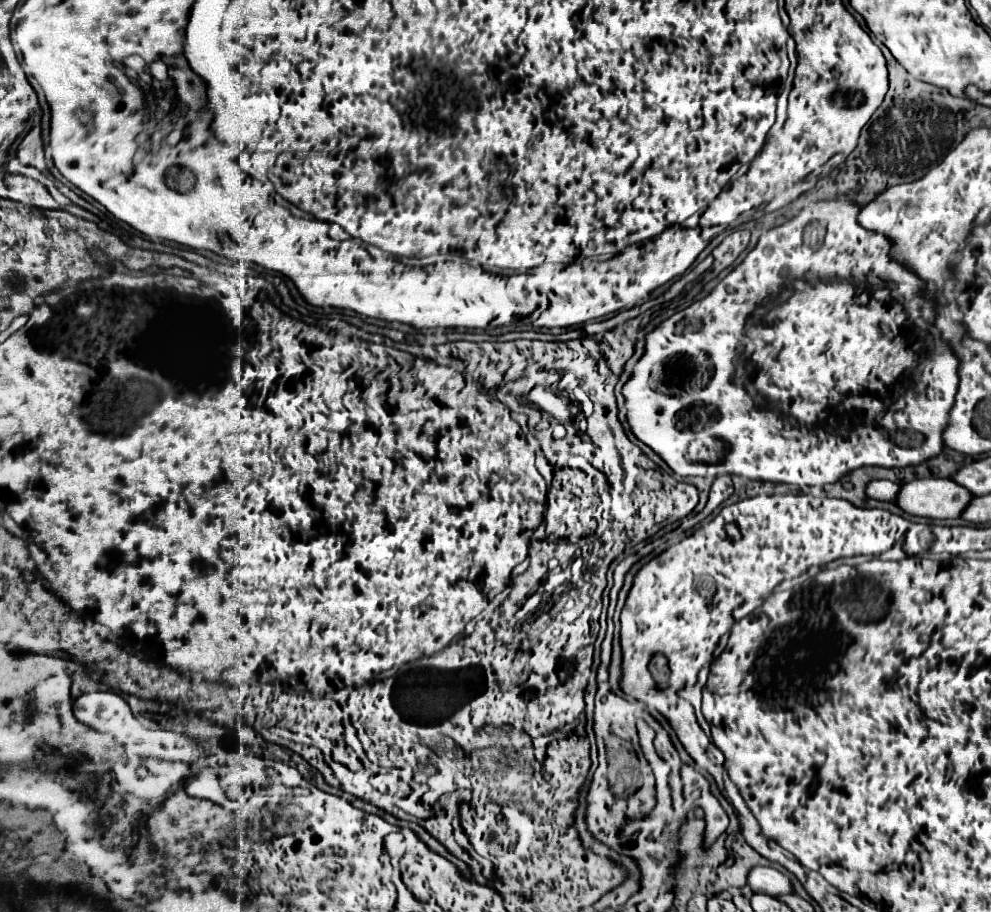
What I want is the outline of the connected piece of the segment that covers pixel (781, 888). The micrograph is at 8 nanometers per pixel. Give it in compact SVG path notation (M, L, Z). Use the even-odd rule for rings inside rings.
M754 868L748 876L748 884L754 892L770 896L782 896L794 892L790 880L774 868Z

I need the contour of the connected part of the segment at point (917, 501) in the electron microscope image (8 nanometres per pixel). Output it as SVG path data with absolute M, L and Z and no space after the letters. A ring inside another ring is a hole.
M928 478L902 484L896 504L912 516L946 520L960 518L964 508L968 508L970 500L972 494L954 480Z

